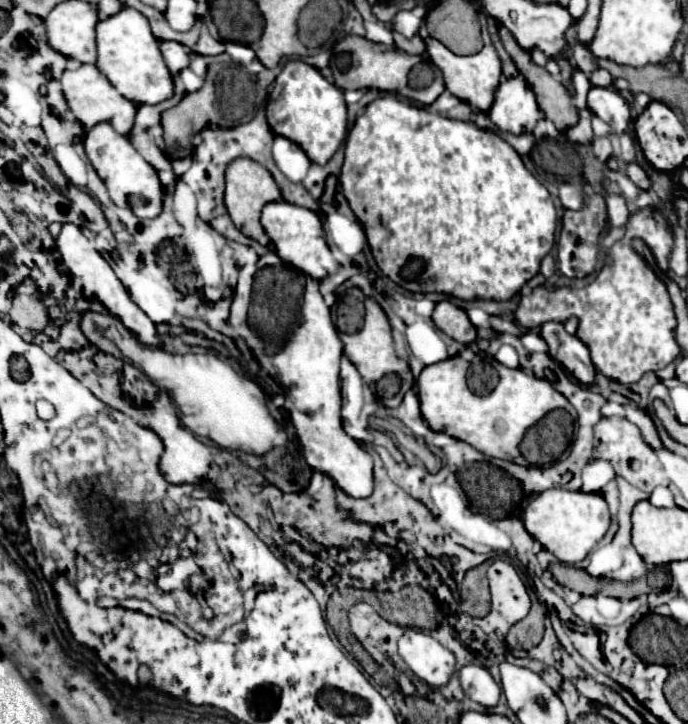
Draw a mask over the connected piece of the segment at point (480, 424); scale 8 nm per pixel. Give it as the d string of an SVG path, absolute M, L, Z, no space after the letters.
M470 349L452 359L424 367L418 377L418 397L422 417L434 431L466 441L484 455L506 459L524 467L528 461L520 453L518 445L526 429L558 407L573 416L577 414L570 401L552 389L548 381L538 379L524 369L504 367L490 355L476 357Z

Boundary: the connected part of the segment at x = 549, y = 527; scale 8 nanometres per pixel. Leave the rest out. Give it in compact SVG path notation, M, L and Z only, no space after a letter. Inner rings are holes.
M548 489L536 495L536 499L526 507L524 527L556 559L560 559L562 563L578 563L606 535L610 527L610 511L606 499L598 493Z

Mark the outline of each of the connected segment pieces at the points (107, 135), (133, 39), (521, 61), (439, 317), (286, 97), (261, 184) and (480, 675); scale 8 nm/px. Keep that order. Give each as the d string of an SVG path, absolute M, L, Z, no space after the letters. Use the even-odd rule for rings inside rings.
M100 123L86 133L84 147L86 147L86 155L88 155L90 163L94 165L96 173L104 181L104 185L110 193L110 199L118 207L130 207L130 209L134 209L134 213L138 217L158 217L160 215L164 187L158 179L156 169L152 169L152 165L148 165L148 161L144 161L144 157L140 157L140 153L132 147L128 137L118 135L112 129L112 125Z
M130 7L104 19L96 27L98 41L98 61L96 67L106 75L106 79L132 103L136 105L156 105L174 95L172 75L162 59L158 41L150 31L148 19Z
M500 27L500 39L502 43L506 41L506 51L514 59L518 71L532 85L538 107L544 111L546 119L550 119L558 131L566 131L574 127L580 115L566 87L558 79L554 79L544 67L532 63L530 53L526 49L520 49L520 45L516 45L516 39L512 37L512 33L508 33L506 27Z
M450 301L436 303L434 313L432 313L432 321L434 321L434 325L440 331L444 331L448 337L456 339L458 343L468 345L468 343L472 343L472 341L478 339L476 327L470 323L466 311L460 309L460 307L456 307Z
M288 61L284 65L282 73L276 77L276 85L270 93L266 111L272 131L298 143L308 159L316 165L326 165L348 133L344 93L336 85L326 81L316 67L304 61Z
M234 159L228 169L226 169L226 193L224 193L224 203L226 209L232 217L232 223L250 239L258 241L260 245L268 245L270 241L266 239L266 233L260 225L260 213L262 207L272 203L272 201L280 201L282 193L280 187L276 185L274 177L268 173L268 169L264 165L260 165L254 159Z
M470 663L458 671L458 679L460 679L464 693L472 701L478 701L484 707L494 707L498 703L500 687L494 683L488 669Z

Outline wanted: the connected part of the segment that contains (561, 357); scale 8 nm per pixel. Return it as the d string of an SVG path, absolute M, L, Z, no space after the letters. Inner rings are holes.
M544 323L540 335L546 341L548 353L554 361L562 363L580 383L588 385L594 381L596 371L590 361L588 347L578 337L568 335L562 323Z

